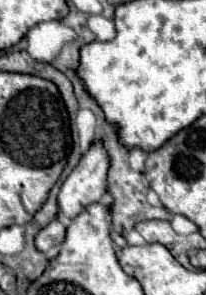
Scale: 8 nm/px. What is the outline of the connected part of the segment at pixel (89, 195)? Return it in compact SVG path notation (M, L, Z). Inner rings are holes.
M95 141L81 157L59 191L59 209L67 217L77 217L87 205L99 201L107 191L109 155L101 141Z

